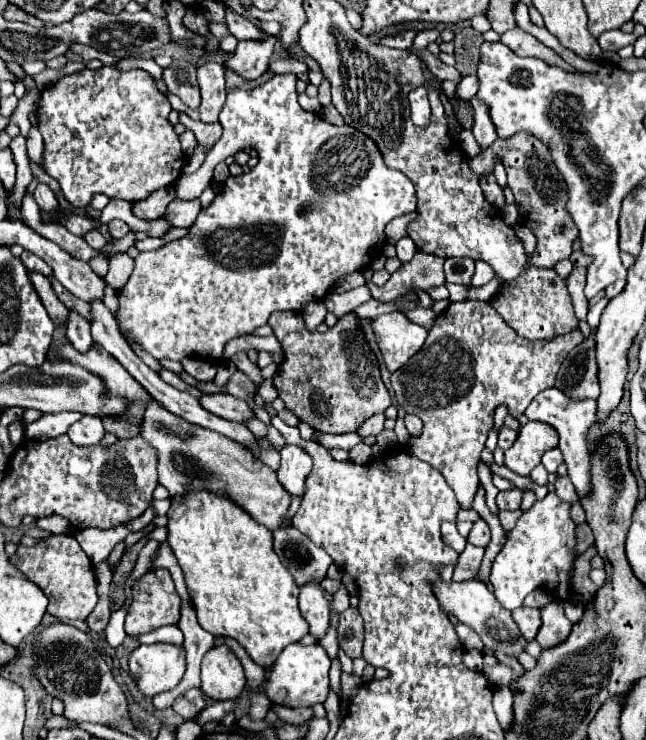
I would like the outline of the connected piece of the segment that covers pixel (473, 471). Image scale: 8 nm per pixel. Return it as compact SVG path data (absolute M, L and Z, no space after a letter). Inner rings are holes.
M485 301L451 303L447 311L437 315L435 327L429 331L421 351L417 351L417 355L413 355L401 369L391 375L391 385L399 407L405 413L421 417L423 421L421 435L411 437L405 447L411 455L435 467L445 477L447 485L455 491L459 505L463 509L469 509L479 487L477 465L481 449L487 441L487 433L493 427L495 407L505 403L513 417L523 415L537 393L553 387L561 361L565 361L567 353L581 341L583 335L579 329L561 335L561 339L551 339L549 343L529 341L519 337L509 325L505 325L505 321Z

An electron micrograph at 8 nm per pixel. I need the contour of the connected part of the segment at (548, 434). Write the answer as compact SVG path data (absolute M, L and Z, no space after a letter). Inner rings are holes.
M527 421L527 425L519 429L517 441L505 451L505 467L527 477L531 469L541 463L543 453L555 449L557 443L559 439L553 427L539 421Z

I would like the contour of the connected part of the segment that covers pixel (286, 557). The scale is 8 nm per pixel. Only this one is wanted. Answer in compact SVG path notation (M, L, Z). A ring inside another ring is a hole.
M295 527L275 529L273 549L299 587L303 587L307 581L323 580L333 563L325 551L313 545L311 539L301 535L301 531L297 531Z

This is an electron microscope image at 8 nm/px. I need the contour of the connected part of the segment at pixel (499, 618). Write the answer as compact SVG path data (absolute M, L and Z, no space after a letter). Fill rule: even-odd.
M437 579L431 583L431 587L439 601L441 611L445 611L447 615L455 615L461 623L471 627L481 637L485 647L499 649L511 657L523 651L525 639L521 639L521 633L517 631L517 625L513 623L511 613L505 611L505 607L501 607L497 603L497 599L493 599L493 593L485 587L485 583L481 583L477 579L469 579L469 581L461 581L461 583L457 583L457 581L447 583L443 579Z

